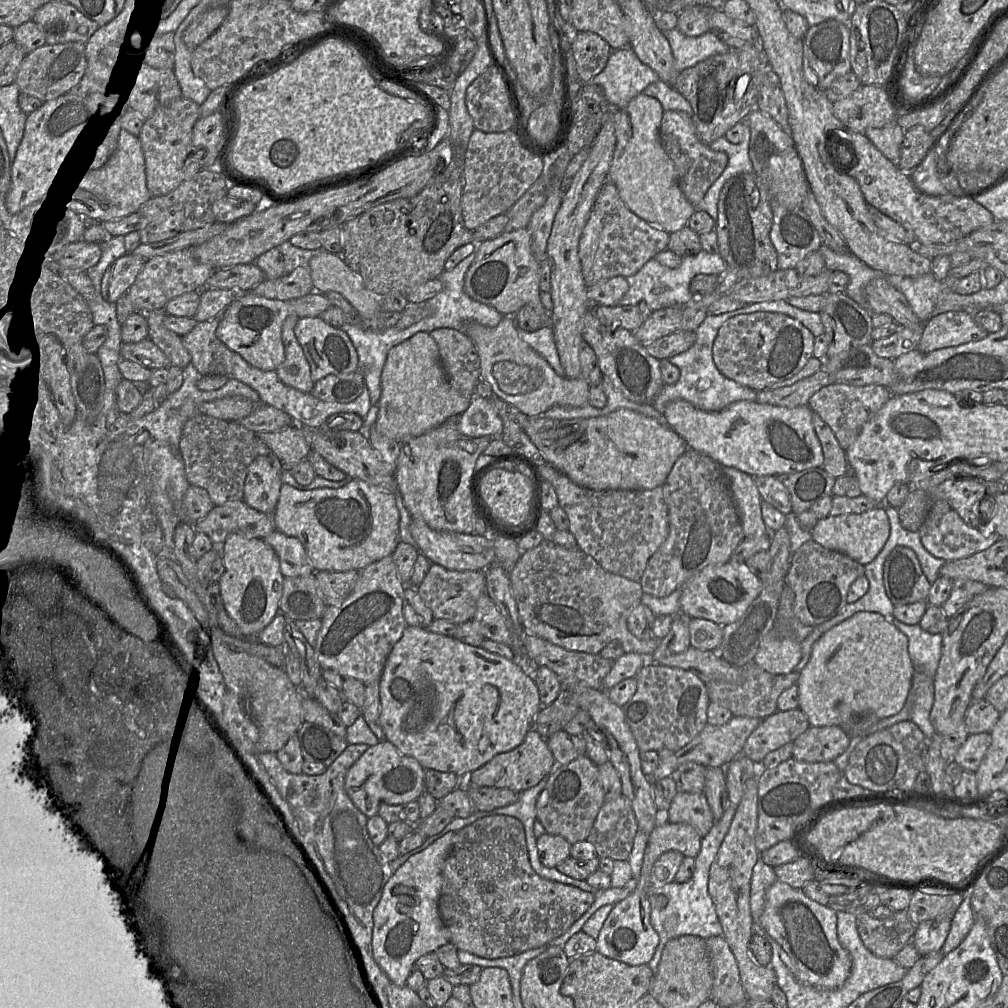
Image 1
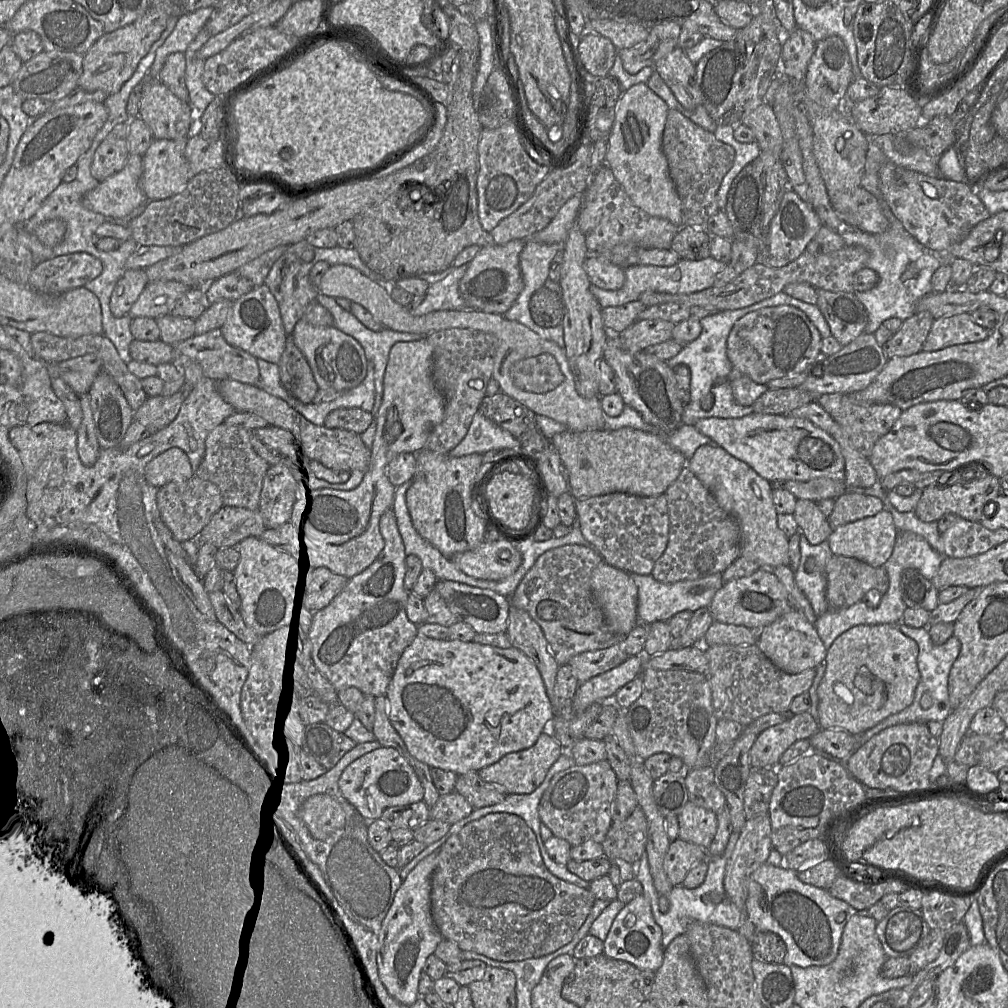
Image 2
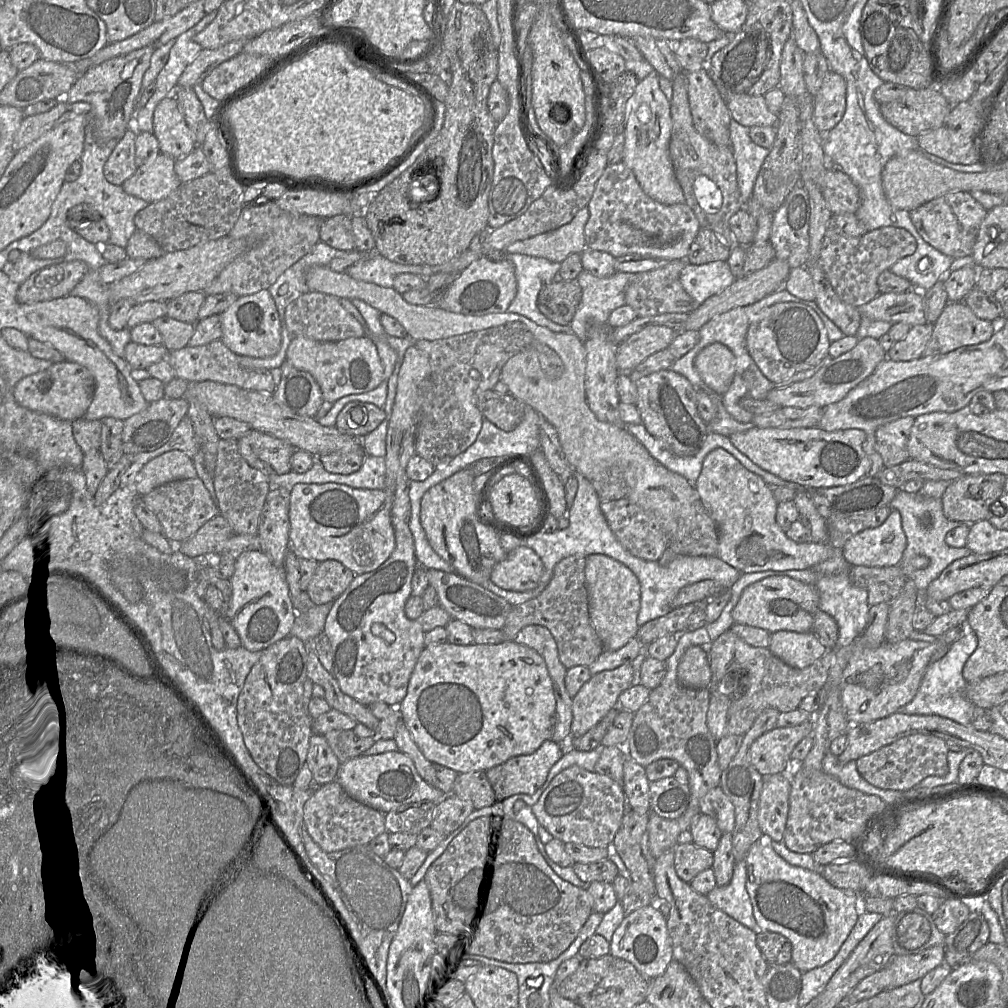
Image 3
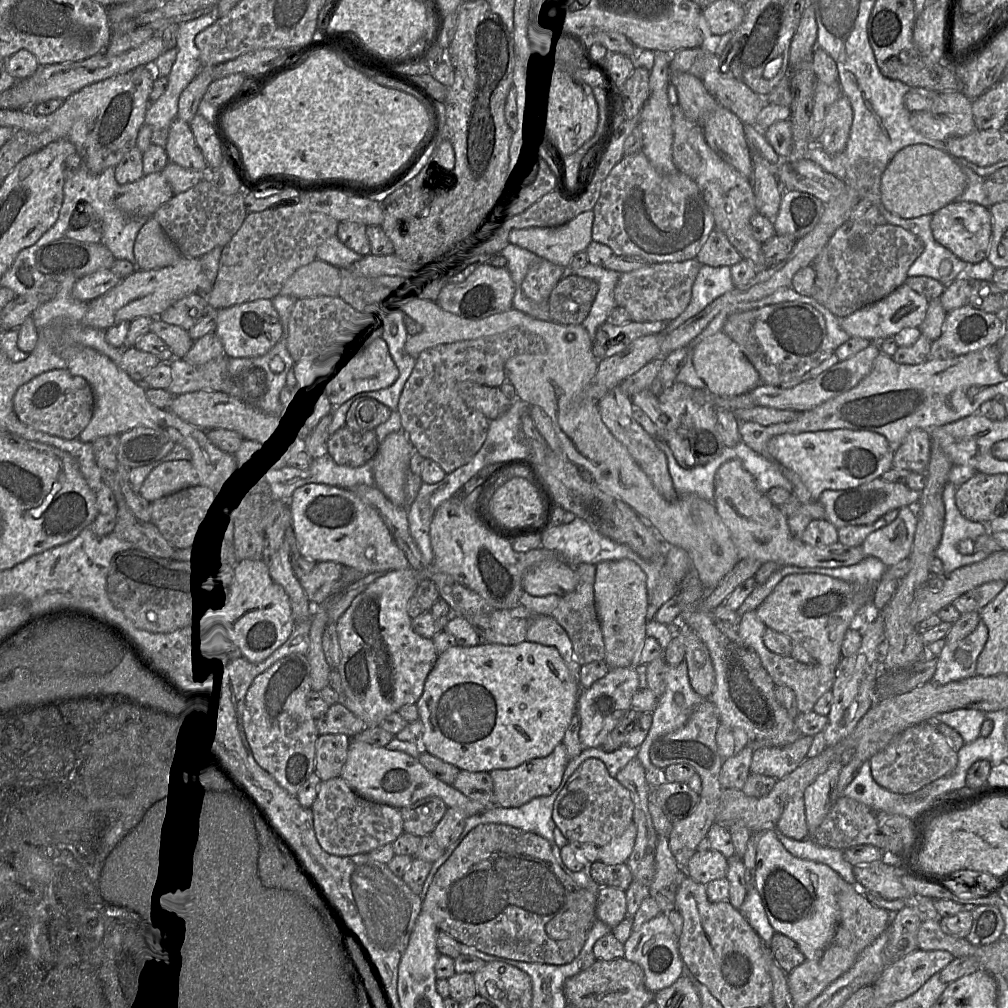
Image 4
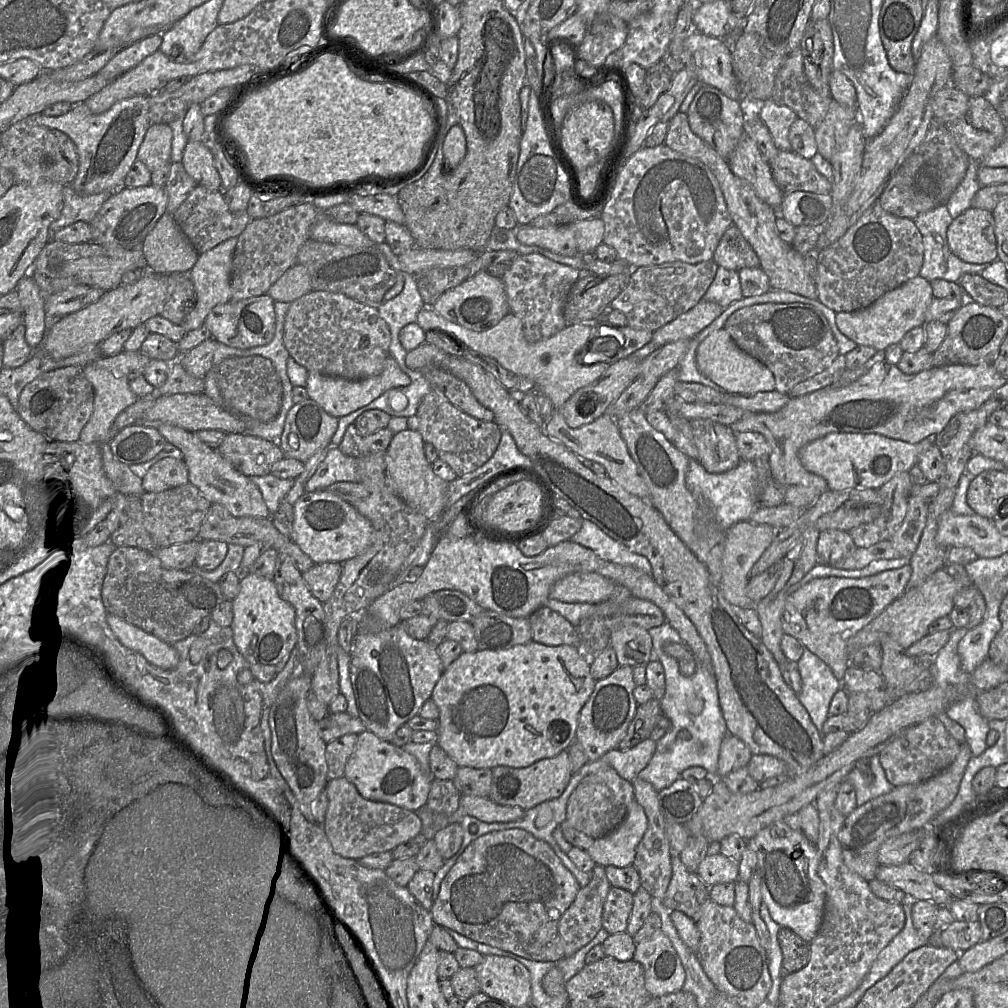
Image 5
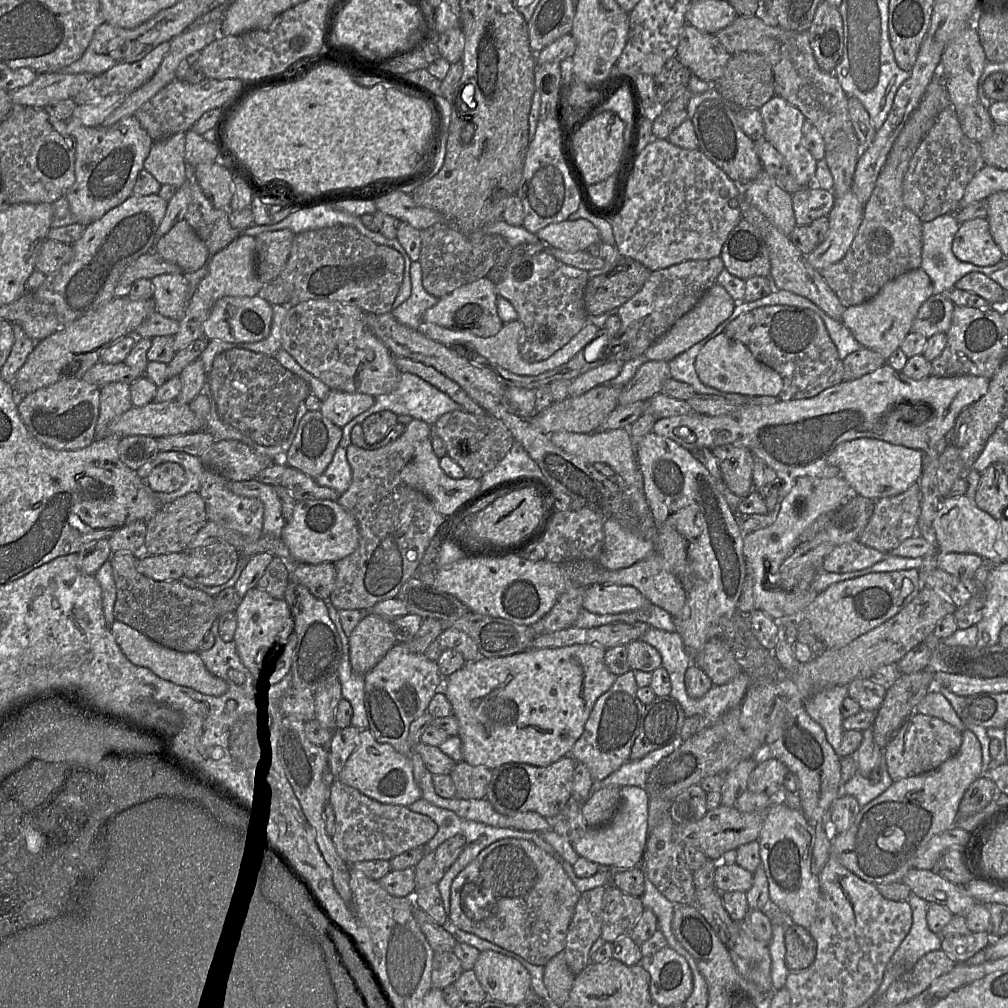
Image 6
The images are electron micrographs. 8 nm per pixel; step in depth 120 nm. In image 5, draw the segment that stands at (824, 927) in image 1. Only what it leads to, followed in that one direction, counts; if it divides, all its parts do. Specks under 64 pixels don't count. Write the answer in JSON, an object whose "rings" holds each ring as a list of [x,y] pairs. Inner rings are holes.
{"rings":[[[783,820],[760,830],[754,838],[747,841],[757,854],[756,872],[761,879],[762,901],[766,903],[772,919],[782,928],[789,928],[804,941],[811,943],[821,926],[826,902],[826,887],[818,875],[819,853],[816,847],[801,830],[792,829]]]}

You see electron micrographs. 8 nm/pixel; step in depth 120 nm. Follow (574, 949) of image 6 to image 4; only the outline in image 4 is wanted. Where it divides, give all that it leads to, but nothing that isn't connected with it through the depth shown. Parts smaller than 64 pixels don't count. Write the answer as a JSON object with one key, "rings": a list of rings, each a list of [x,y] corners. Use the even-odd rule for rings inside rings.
{"rings":[[[589,880],[583,887],[583,894],[570,909],[558,914],[546,924],[547,935],[554,940],[564,940],[572,935],[588,933],[597,920],[596,903],[600,886]]]}

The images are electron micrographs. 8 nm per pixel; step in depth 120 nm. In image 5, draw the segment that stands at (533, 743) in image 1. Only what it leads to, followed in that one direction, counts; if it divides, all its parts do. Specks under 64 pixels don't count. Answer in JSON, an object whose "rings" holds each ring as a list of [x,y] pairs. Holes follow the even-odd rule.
{"rings":[[[563,750],[553,758],[539,760],[524,768],[498,766],[492,770],[489,799],[502,806],[520,807],[528,810],[536,805],[560,797],[572,776],[569,753]]]}

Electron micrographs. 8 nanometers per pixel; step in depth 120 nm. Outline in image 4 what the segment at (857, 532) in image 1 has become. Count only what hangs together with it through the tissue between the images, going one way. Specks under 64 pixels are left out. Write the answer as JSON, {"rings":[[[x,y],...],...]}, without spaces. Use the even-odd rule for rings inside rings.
{"rings":[[[911,506],[899,509],[897,518],[883,528],[869,534],[861,548],[866,557],[880,559],[886,567],[891,567],[909,557],[918,516]]]}

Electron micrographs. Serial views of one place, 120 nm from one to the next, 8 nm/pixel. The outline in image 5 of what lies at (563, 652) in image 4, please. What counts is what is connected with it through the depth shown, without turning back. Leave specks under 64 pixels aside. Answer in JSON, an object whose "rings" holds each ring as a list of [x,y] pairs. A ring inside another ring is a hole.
{"rings":[[[541,606],[528,617],[532,640],[549,646],[571,645],[581,649],[576,628],[562,615],[547,606]]]}

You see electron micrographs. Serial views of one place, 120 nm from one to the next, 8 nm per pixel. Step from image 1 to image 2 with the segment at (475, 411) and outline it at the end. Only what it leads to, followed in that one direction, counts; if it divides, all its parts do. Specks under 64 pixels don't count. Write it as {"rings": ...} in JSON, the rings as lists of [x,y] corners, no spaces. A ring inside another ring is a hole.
{"rings":[[[477,411],[464,439],[449,456],[462,457],[470,454],[485,454],[494,449],[520,449],[520,442],[509,431]]]}

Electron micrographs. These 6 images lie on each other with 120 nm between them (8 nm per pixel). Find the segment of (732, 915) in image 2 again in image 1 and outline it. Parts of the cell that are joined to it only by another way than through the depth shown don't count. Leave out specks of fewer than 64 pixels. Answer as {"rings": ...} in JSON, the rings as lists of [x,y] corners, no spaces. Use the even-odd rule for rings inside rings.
{"rings":[[[729,805],[722,818],[715,821],[710,831],[701,838],[700,851],[695,859],[695,869],[692,877],[684,883],[671,882],[662,887],[650,887],[652,907],[650,907],[650,923],[659,935],[659,943],[648,966],[653,972],[657,971],[662,951],[666,943],[682,935],[694,935],[706,939],[723,935],[722,925],[715,911],[714,904],[708,892],[708,879],[711,864],[725,838],[736,811],[736,805]],[[664,895],[668,903],[664,908],[656,906],[656,896]]]}

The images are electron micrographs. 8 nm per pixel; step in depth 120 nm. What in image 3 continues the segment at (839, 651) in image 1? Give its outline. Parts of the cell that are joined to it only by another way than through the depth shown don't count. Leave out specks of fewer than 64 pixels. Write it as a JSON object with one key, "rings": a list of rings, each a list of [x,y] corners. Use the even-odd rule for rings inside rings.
{"rings":[[[909,638],[897,643],[884,642],[878,648],[854,652],[840,681],[841,703],[850,725],[884,718],[908,704],[920,686],[934,650],[934,643]]]}

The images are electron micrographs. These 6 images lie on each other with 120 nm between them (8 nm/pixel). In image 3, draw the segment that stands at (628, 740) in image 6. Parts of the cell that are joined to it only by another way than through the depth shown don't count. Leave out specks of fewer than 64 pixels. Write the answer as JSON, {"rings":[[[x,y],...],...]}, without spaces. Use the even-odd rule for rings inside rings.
{"rings":[[[631,663],[592,675],[573,698],[572,738],[584,735],[596,726],[610,710],[617,708],[619,696],[632,685],[634,685],[634,669]]]}

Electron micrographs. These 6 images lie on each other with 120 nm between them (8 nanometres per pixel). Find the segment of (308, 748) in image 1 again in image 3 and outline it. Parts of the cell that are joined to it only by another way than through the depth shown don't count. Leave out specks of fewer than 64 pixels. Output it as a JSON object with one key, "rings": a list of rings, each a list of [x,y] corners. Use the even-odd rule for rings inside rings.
{"rings":[[[331,730],[323,735],[340,763],[363,755],[376,741],[377,737],[359,737],[353,730]]]}

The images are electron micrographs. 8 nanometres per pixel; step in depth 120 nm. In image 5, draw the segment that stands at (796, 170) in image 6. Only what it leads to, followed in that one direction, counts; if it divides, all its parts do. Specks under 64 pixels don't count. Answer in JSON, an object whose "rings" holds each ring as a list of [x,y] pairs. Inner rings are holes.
{"rings":[[[771,99],[756,105],[754,111],[769,130],[776,148],[791,151],[788,134],[791,124],[798,118],[796,113],[787,106],[778,105]]]}

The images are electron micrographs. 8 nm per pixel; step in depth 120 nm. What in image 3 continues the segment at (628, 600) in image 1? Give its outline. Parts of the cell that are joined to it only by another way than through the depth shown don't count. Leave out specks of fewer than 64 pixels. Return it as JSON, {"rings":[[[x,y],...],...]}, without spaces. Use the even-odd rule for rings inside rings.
{"rings":[[[572,555],[559,561],[552,577],[541,594],[522,604],[513,605],[501,629],[505,640],[513,641],[518,632],[528,625],[542,625],[553,635],[561,663],[567,668],[589,666],[604,651],[589,616],[588,593],[585,579],[586,559]]]}

